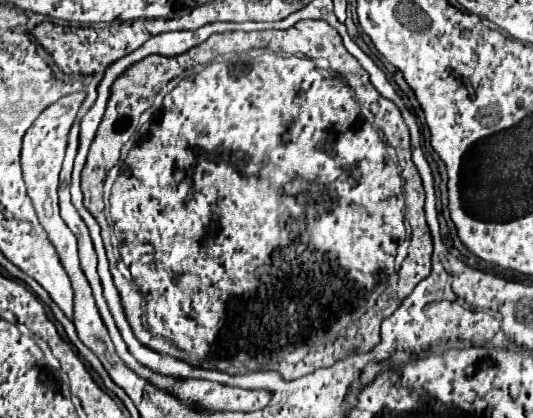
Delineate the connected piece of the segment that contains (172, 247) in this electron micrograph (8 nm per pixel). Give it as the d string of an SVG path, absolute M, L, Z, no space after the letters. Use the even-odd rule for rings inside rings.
M299 21L293 27L285 30L270 29L215 33L213 37L209 37L207 41L203 41L201 45L189 49L183 55L177 55L177 57L149 55L149 57L141 59L139 63L133 63L125 73L121 73L115 79L113 87L111 87L105 117L103 117L99 129L97 129L97 137L93 139L93 145L91 145L89 155L87 155L87 163L85 163L83 173L81 173L81 189L83 189L83 195L85 195L85 207L97 219L97 223L101 227L101 237L105 241L105 249L109 249L111 227L107 225L107 217L105 217L103 179L105 179L107 171L119 161L121 147L139 129L141 113L151 106L157 107L157 97L159 97L160 109L157 109L157 113L153 113L153 121L149 121L147 131L129 149L129 153L123 161L123 167L121 167L121 171L119 171L119 175L113 183L111 197L109 197L109 205L111 205L109 213L111 213L111 219L113 219L115 235L119 239L121 259L127 265L127 269L131 271L133 281L139 285L139 291L141 291L143 299L147 301L147 323L153 329L153 333L161 335L163 339L173 341L187 355L201 359L203 363L199 361L199 367L225 371L229 375L245 375L247 371L277 371L285 381L309 375L317 367L329 367L329 365L341 361L341 357L347 357L349 353L367 353L367 351L371 351L381 341L381 337L379 337L381 321L385 317L393 315L393 311L399 307L399 303L413 291L413 287L419 281L429 277L433 241L431 241L429 227L425 223L425 213L423 213L425 191L423 191L423 185L421 185L421 177L419 177L419 173L417 173L417 169L411 161L409 129L405 127L399 109L389 99L385 99L377 93L377 89L369 81L369 75L363 71L361 65L357 63L357 59L351 53L347 53L347 49L343 47L341 35L333 27L329 27L325 21ZM297 171L309 171L311 173L311 183L305 177L299 177ZM401 178L405 195L405 219L411 225L409 257L403 261L401 269L397 271L399 281L395 285L387 287L385 293L381 293L379 297L355 297L357 301L353 303L353 297L349 297L349 285L369 285L369 289L373 289L373 285L377 285L377 281L385 281L385 277L393 275L397 247L405 239ZM313 329L317 329L317 333L321 333L321 341L313 339L313 343L309 343L309 337L315 335Z

